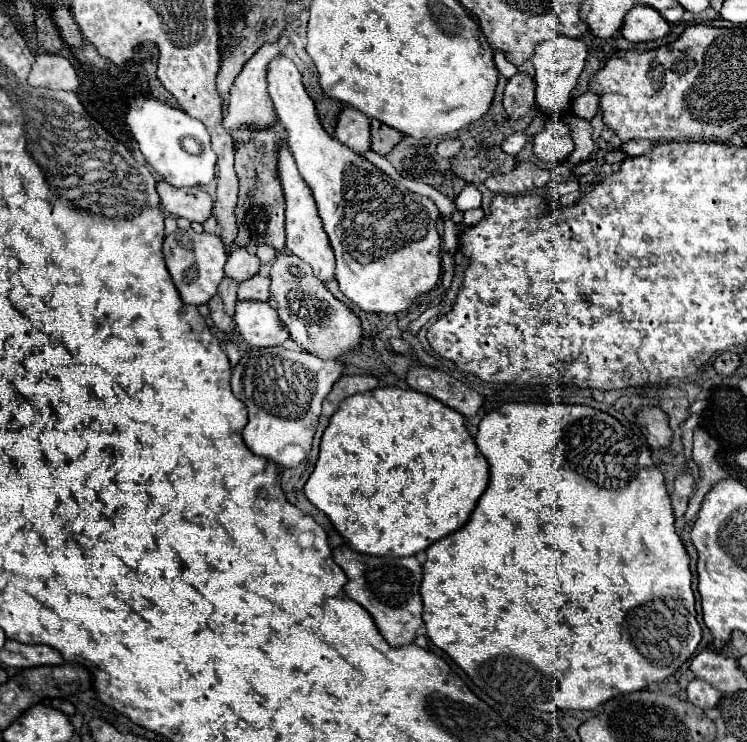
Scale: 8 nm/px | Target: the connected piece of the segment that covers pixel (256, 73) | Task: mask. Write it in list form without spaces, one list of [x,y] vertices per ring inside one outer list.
[[[285,41],[277,43],[267,43],[263,45],[241,69],[241,73],[235,77],[231,85],[231,95],[229,95],[229,107],[225,115],[225,127],[239,127],[239,125],[257,125],[257,127],[275,127],[277,125],[277,115],[271,105],[271,97],[267,97],[267,61],[275,57],[275,53],[281,53],[285,47]]]

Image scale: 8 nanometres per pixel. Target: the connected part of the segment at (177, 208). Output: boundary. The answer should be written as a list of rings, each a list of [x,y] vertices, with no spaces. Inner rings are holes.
[[[167,181],[157,183],[157,193],[165,211],[175,217],[205,223],[211,217],[213,199],[199,187],[173,187]]]

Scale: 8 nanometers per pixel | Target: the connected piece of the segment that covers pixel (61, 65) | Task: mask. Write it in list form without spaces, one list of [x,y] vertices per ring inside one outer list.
[[[41,53],[35,57],[27,81],[31,87],[63,89],[63,91],[79,89],[79,79],[73,65],[65,57],[53,53]]]

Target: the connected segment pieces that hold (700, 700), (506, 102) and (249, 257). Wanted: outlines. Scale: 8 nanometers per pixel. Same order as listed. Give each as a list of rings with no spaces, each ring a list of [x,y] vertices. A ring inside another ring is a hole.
[[[695,679],[687,687],[687,699],[693,701],[695,705],[701,705],[701,709],[709,709],[717,705],[717,701],[721,699],[721,693],[715,687],[711,687],[707,681]]]
[[[517,73],[507,81],[503,93],[503,107],[509,119],[519,119],[535,107],[535,81],[525,73]]]
[[[235,247],[227,259],[225,275],[235,279],[237,283],[241,283],[241,281],[253,277],[259,271],[259,265],[261,265],[259,257],[253,255],[247,247]]]

